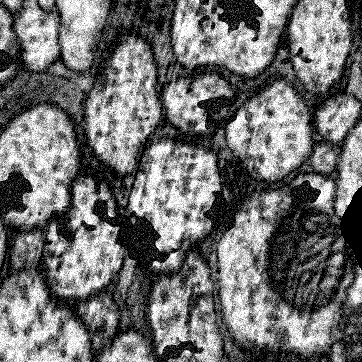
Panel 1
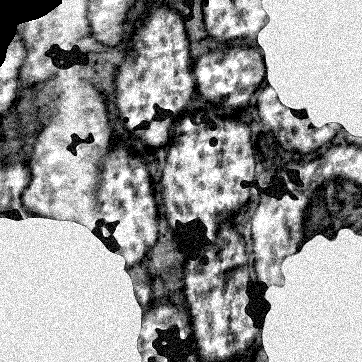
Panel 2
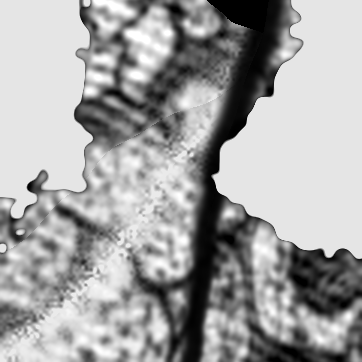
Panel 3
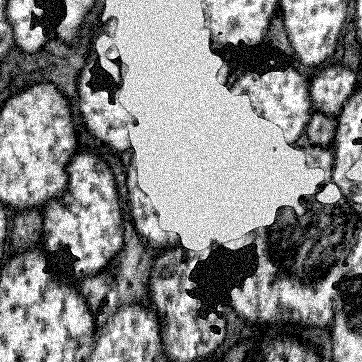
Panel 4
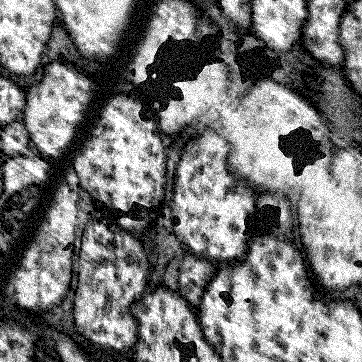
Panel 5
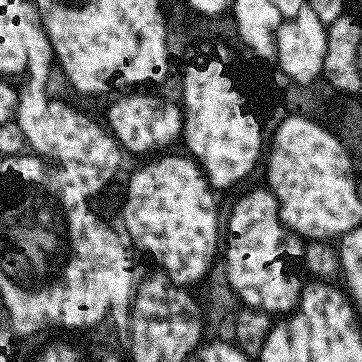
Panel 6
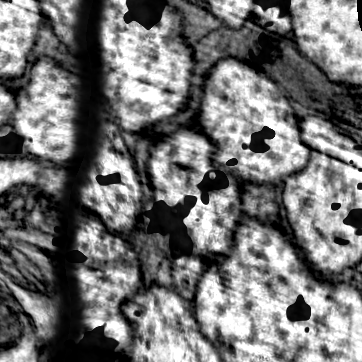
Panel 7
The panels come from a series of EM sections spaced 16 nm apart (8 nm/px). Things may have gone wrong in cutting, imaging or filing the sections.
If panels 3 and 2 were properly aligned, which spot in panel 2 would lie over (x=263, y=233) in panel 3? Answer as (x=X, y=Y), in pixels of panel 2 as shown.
(x=266, y=209)

